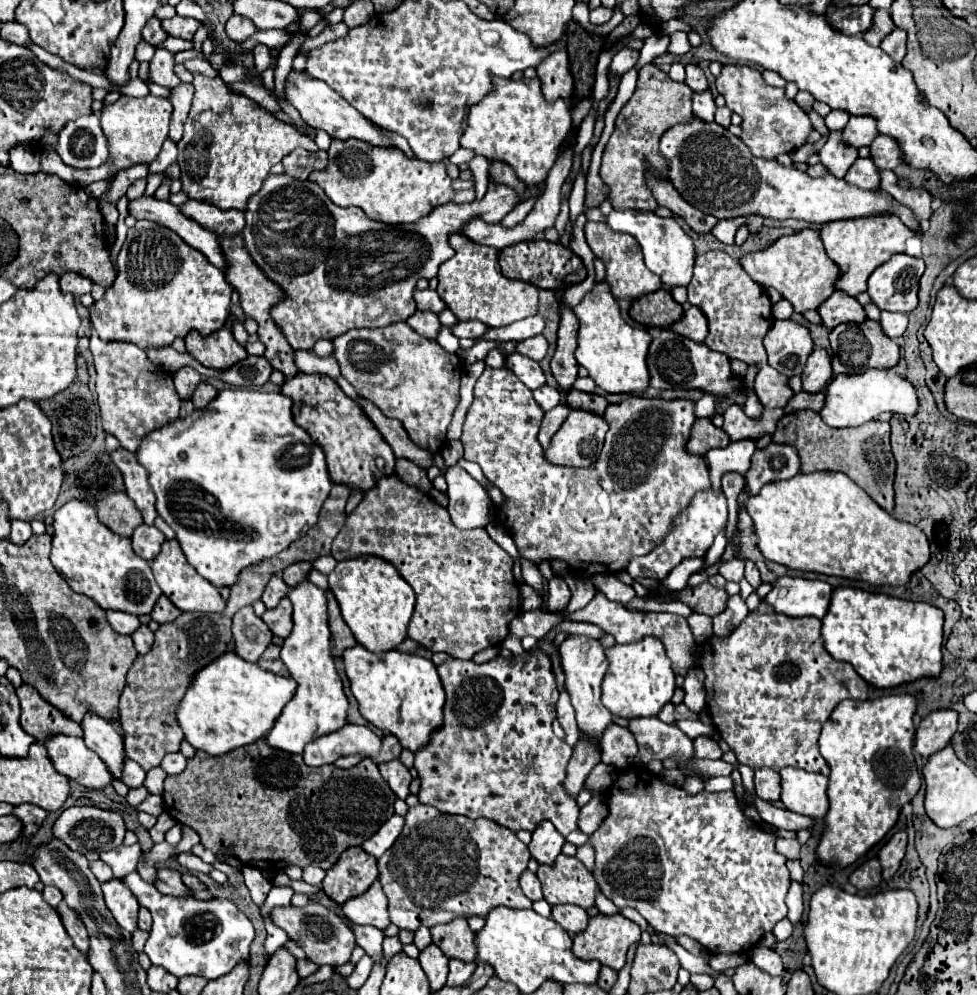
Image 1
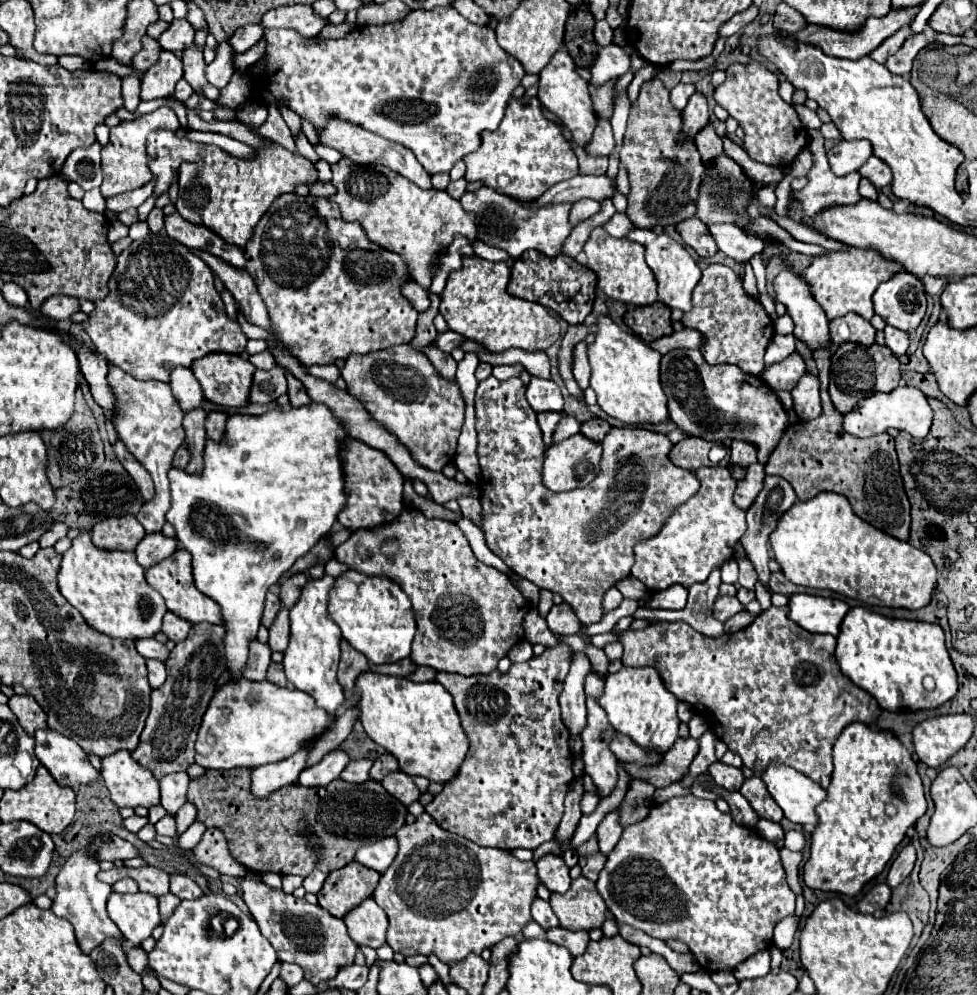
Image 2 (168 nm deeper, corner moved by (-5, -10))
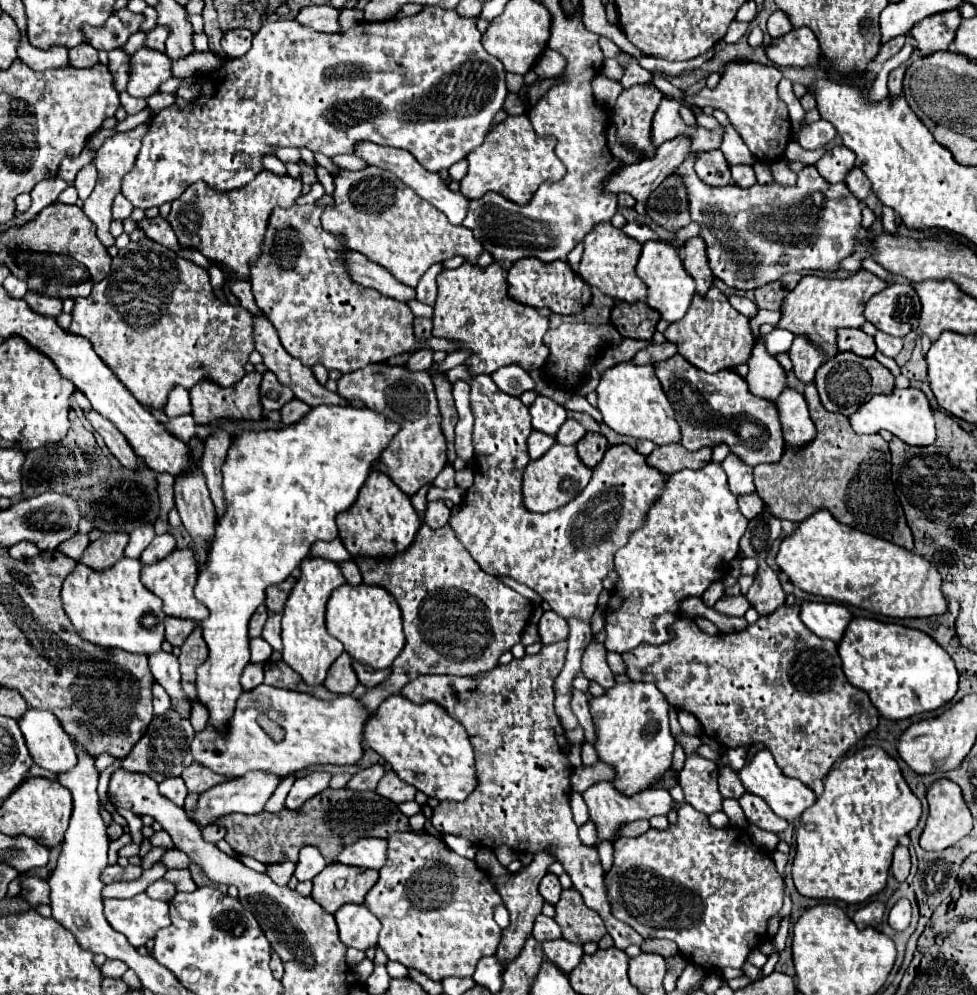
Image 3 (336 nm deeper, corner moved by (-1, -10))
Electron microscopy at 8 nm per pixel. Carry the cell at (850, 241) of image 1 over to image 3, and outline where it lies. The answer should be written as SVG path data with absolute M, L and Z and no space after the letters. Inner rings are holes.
M859 271L849 279L825 279L825 277L803 277L801 283L789 291L781 303L781 319L775 327L787 329L793 335L805 337L811 345L823 351L827 357L837 355L837 329L861 327L865 323L863 309L867 301L877 295L887 283L869 271Z

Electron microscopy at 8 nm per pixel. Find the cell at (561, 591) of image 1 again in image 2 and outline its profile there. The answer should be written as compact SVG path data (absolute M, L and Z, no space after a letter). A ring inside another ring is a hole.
M565 601L551 607L547 615L547 625L555 635L575 635L581 629L581 621L577 619L573 607Z

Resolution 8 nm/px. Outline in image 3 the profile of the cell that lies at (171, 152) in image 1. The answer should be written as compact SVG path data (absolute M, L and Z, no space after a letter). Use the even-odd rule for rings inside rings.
M117 195L115 197L115 201L113 201L113 219L117 219L117 221L125 221L129 215L131 215L131 211L133 211L133 205L125 199L125 195Z

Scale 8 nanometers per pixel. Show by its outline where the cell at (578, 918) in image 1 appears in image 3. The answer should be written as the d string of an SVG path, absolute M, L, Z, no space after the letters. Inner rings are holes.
M555 939L555 941L545 941L543 943L545 957L557 965L565 975L569 975L581 961L583 957L583 947L569 943L565 939Z

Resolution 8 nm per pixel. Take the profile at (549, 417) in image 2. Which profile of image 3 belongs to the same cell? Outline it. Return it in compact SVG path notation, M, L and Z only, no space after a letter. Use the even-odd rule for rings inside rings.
M533 431L527 439L527 449L529 449L531 461L541 459L549 451L551 445L553 445L553 439L549 439L549 435L541 435L541 431Z

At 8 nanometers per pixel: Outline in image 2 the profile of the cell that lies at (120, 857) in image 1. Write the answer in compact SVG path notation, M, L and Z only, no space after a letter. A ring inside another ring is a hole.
M125 877L125 879L121 879L113 885L113 891L117 891L117 893L135 893L135 891L139 891L139 887L137 887L135 879Z

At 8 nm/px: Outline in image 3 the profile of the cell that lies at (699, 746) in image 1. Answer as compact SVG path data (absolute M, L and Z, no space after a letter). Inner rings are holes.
M723 767L719 771L719 793L723 795L723 799L739 799L745 793L741 781L737 779L737 771L729 767Z

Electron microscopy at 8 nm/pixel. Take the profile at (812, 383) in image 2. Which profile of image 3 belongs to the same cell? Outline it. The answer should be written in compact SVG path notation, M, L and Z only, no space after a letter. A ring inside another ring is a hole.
M785 389L775 401L779 411L779 421L783 427L783 439L787 449L803 449L815 439L815 425L809 419L805 397L793 389Z

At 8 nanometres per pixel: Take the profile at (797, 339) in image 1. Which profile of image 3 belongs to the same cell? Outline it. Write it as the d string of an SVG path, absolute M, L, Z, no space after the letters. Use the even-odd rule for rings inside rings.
M761 339L755 343L747 365L749 365L749 373L745 381L749 385L749 391L761 399L775 401L785 389L787 375L783 367L777 363L777 359L769 359L769 355L763 353Z

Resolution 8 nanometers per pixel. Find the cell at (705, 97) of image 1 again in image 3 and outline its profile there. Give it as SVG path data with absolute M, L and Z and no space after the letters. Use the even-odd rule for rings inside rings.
M709 151L709 153L701 153L697 157L695 163L695 171L699 175L699 179L711 187L723 187L733 183L731 179L731 171L729 165L723 157L721 151Z

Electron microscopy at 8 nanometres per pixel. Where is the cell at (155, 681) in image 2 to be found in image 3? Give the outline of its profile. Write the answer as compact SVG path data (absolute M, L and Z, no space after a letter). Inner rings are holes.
M159 683L153 685L153 707L155 707L155 715L157 717L163 717L169 711L169 707L171 707L169 695L165 693L165 689Z

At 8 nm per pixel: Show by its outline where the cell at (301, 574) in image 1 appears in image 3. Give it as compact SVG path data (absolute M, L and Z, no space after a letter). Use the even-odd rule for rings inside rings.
M289 577L283 583L273 585L273 587L267 589L267 593L265 593L265 605L267 605L267 609L271 613L281 613L283 611L283 605L285 605L287 595L293 589L293 585L295 585L295 581L293 581L293 577Z

